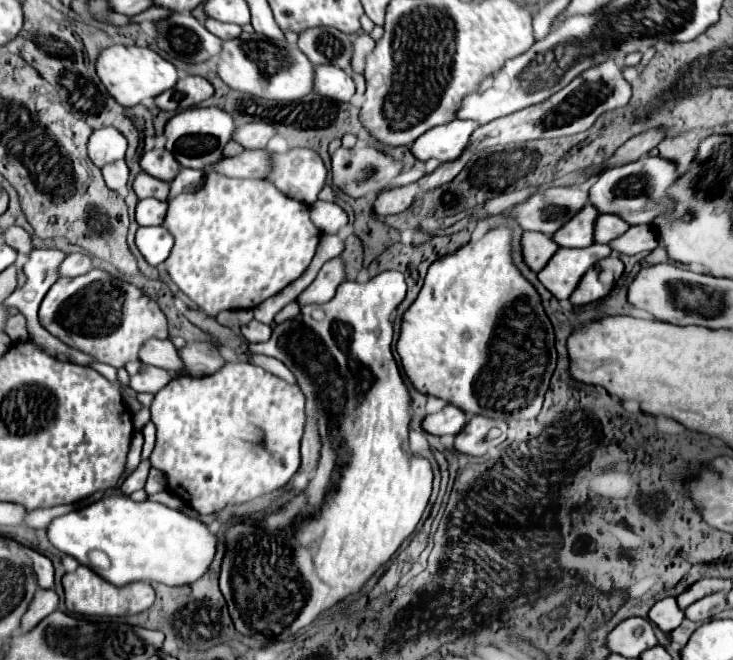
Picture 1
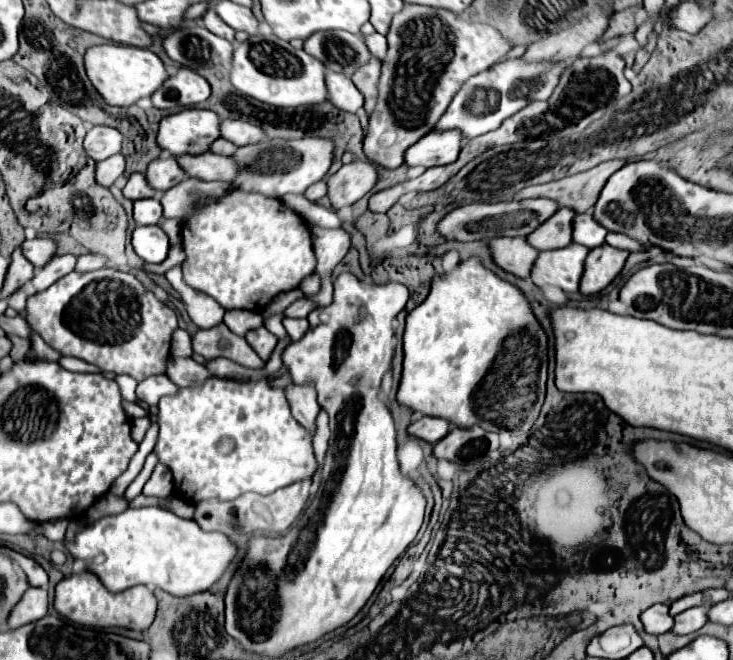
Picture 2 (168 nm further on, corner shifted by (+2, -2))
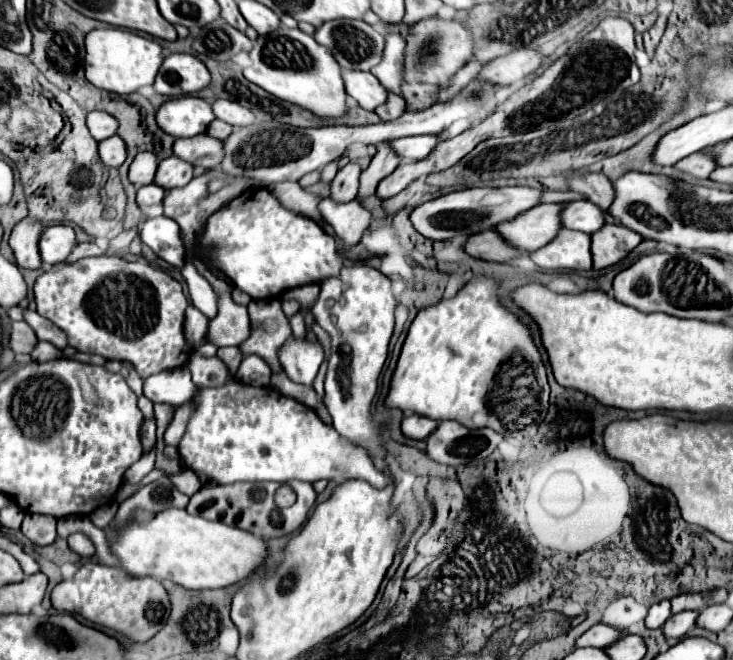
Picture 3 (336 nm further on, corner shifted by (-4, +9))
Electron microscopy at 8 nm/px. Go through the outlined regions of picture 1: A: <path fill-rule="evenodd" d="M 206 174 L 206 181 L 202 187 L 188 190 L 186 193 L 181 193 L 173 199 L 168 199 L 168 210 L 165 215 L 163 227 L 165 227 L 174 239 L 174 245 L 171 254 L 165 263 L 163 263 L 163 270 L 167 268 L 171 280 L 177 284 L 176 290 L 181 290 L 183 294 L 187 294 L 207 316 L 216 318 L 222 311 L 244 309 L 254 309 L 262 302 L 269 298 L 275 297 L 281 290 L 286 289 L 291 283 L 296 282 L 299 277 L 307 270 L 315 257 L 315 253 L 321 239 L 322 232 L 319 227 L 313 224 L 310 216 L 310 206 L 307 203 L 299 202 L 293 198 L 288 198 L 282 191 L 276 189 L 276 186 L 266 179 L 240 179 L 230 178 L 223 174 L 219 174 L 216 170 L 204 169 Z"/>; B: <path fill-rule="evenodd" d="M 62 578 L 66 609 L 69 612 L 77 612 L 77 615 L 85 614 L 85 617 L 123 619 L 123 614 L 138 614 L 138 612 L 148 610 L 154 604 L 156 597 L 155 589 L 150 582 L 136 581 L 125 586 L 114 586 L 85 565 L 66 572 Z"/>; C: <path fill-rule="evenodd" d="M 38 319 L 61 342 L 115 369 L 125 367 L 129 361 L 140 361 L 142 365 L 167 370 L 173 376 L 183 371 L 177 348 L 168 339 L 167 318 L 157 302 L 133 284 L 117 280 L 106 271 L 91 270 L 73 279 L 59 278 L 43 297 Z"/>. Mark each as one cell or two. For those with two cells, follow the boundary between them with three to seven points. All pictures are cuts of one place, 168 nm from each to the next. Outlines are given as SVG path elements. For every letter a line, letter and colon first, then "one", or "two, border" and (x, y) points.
A: one
B: one
C: two, border (167, 339), (149, 338), (138, 349), (137, 354), (140, 360)

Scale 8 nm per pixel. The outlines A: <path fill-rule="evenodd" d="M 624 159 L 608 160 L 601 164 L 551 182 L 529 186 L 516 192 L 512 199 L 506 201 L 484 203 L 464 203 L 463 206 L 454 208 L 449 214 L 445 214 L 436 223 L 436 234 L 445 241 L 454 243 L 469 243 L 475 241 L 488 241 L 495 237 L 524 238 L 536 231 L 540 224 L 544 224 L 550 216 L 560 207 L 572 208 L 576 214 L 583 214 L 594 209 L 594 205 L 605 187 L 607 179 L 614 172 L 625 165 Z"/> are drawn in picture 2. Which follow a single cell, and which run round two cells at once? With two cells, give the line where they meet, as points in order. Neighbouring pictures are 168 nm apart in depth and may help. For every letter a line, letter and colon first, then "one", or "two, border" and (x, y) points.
A: two, border (513, 198), (547, 197), (555, 200), (560, 206)

